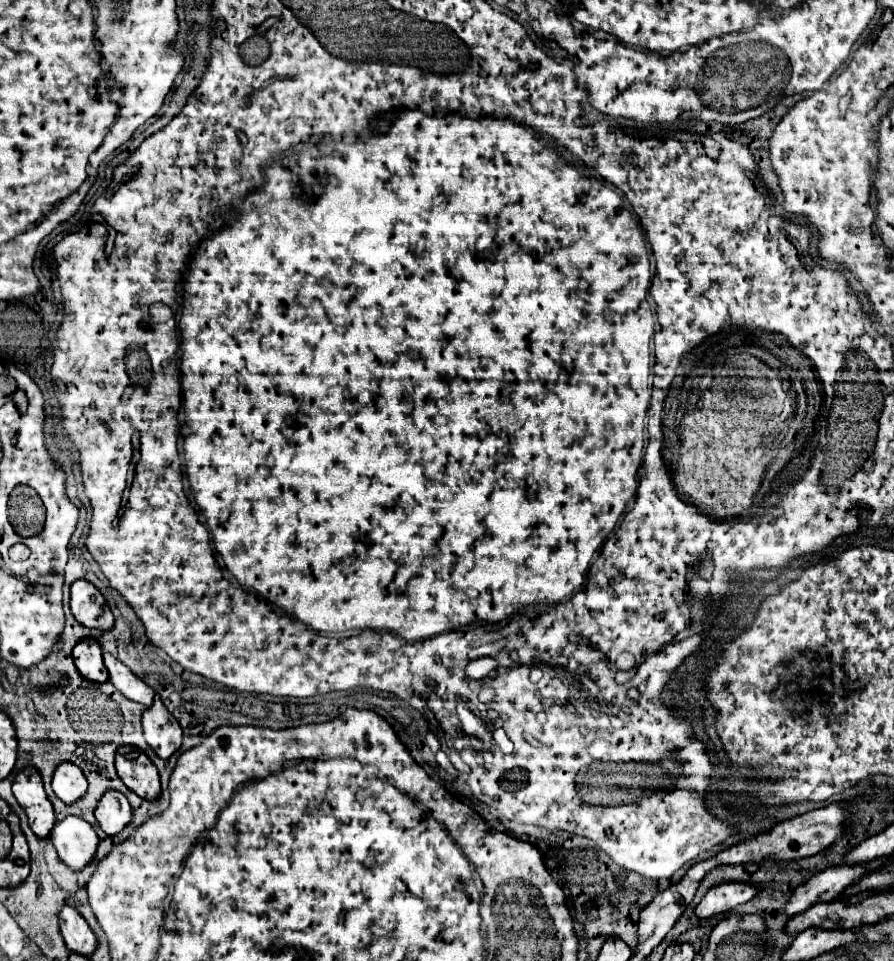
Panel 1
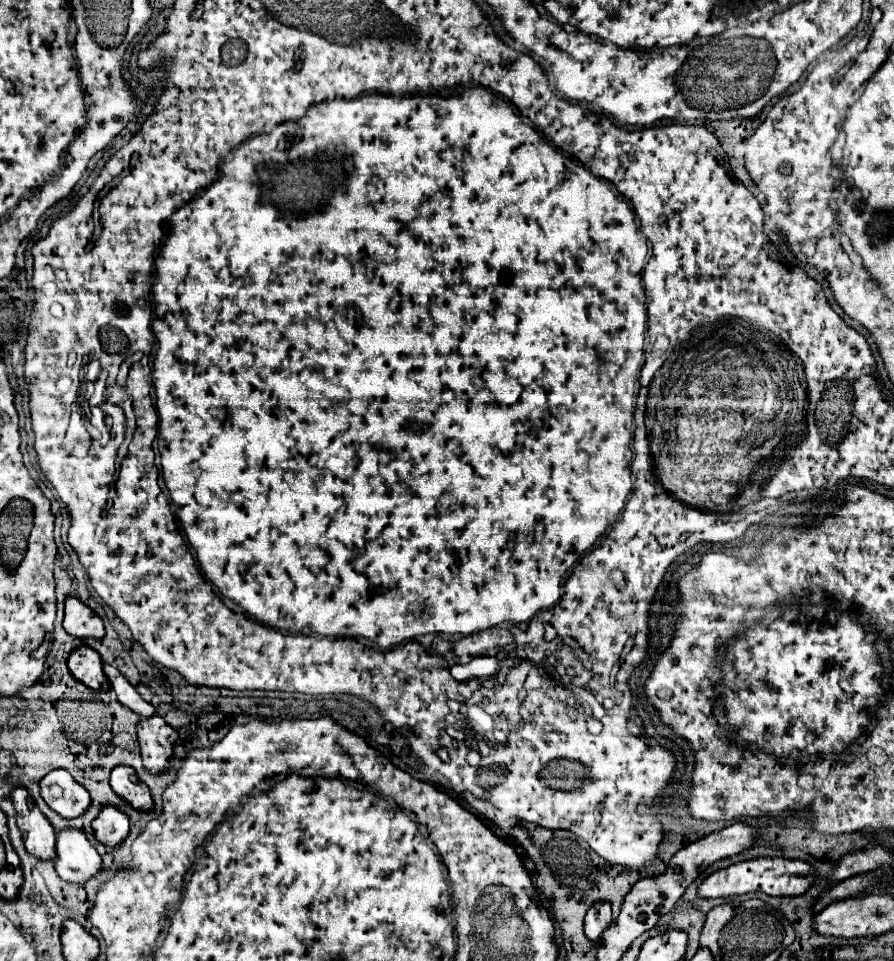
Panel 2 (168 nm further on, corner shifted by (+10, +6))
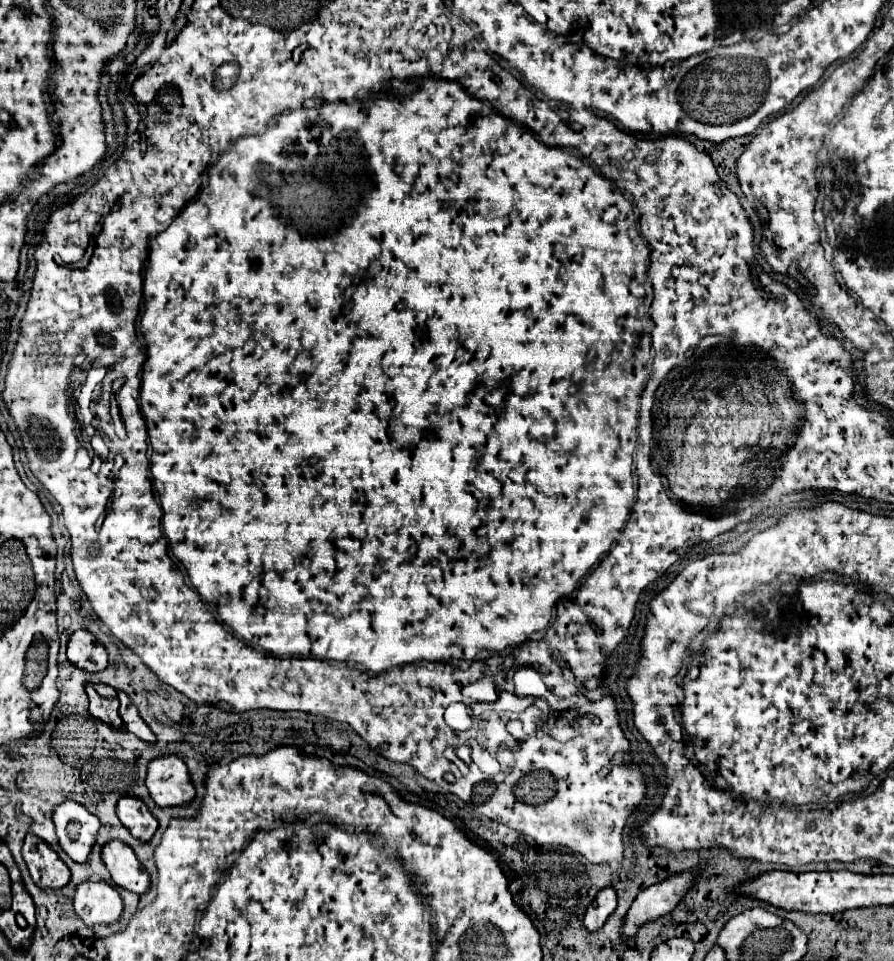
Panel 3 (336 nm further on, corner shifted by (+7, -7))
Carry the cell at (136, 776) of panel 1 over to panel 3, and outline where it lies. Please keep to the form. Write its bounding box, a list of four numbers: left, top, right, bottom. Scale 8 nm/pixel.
[117,797,157,843]

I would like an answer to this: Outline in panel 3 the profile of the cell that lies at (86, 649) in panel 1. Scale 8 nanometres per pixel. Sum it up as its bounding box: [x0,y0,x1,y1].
[87,685,123,729]

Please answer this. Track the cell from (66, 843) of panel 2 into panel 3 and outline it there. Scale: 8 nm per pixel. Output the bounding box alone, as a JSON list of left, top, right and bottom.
[73,881,123,927]

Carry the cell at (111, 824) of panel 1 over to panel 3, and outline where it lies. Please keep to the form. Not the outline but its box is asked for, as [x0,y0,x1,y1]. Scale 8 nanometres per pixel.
[103,841,151,895]

